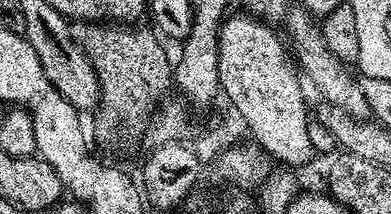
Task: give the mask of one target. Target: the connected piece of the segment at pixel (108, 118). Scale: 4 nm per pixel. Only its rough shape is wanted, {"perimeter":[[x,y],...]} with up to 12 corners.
{"perimeter":[[70,23],[102,96],[93,142],[141,145],[172,87],[149,26]]}

